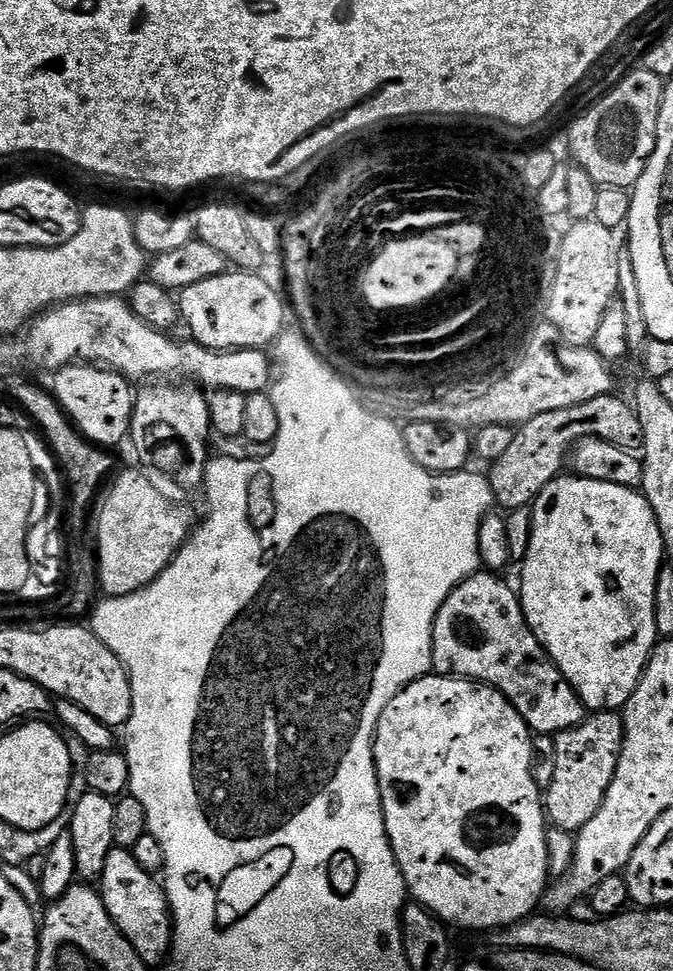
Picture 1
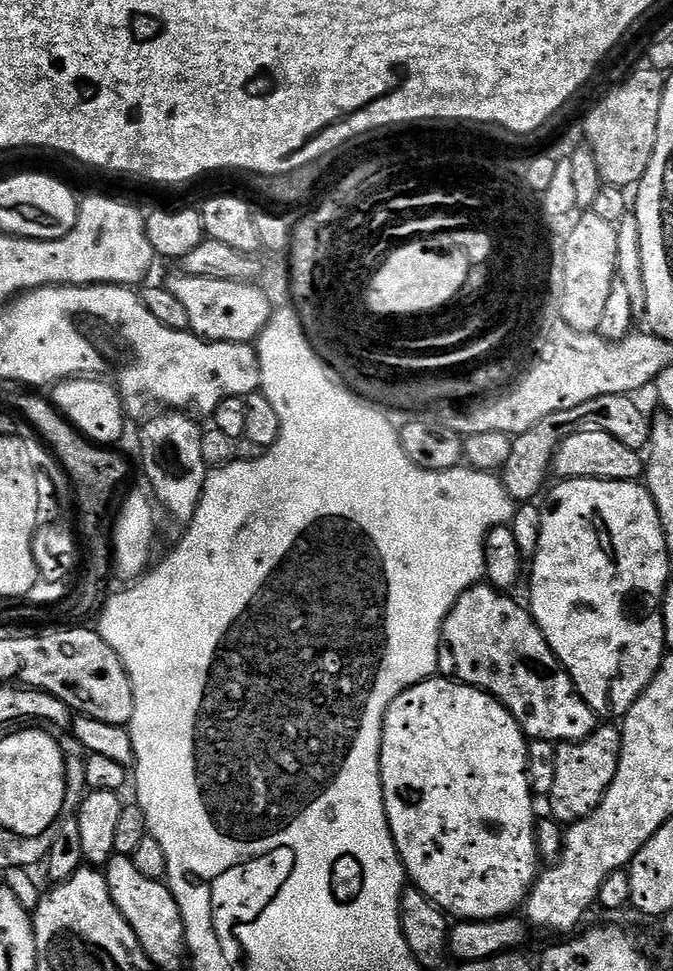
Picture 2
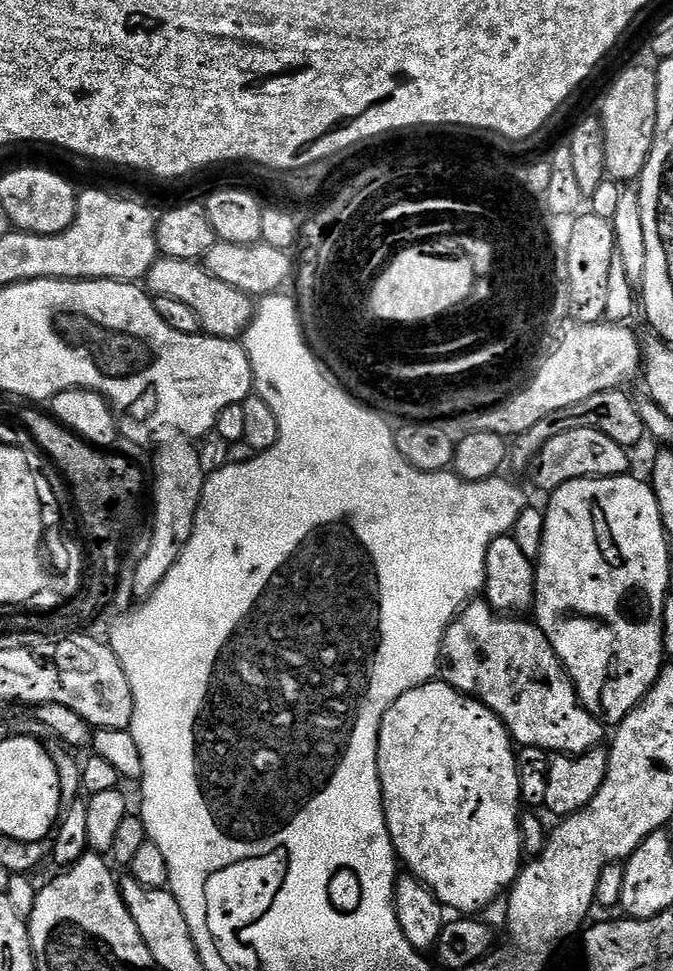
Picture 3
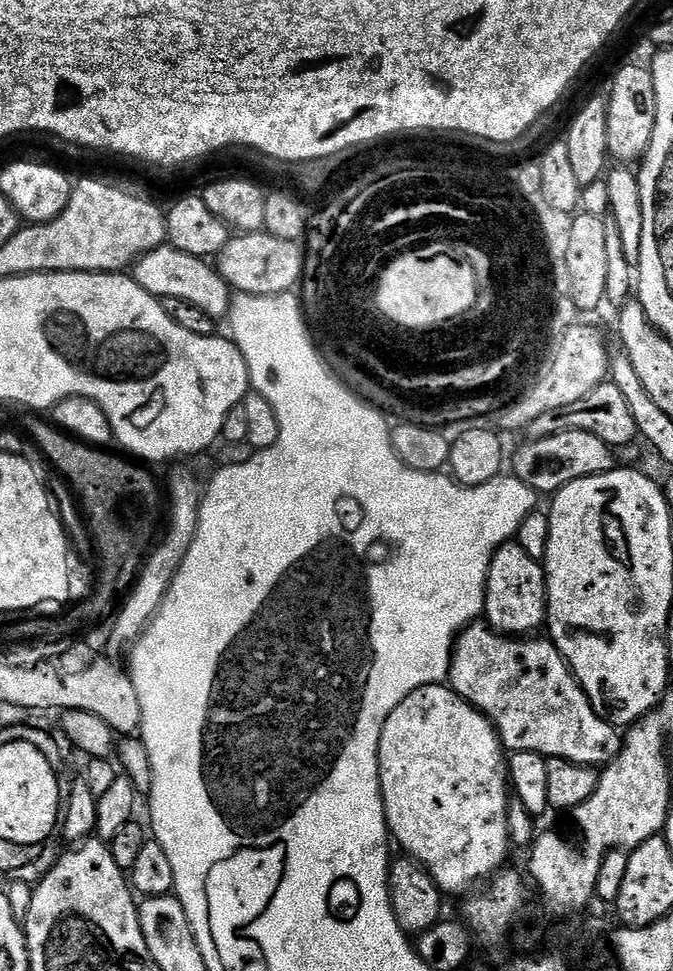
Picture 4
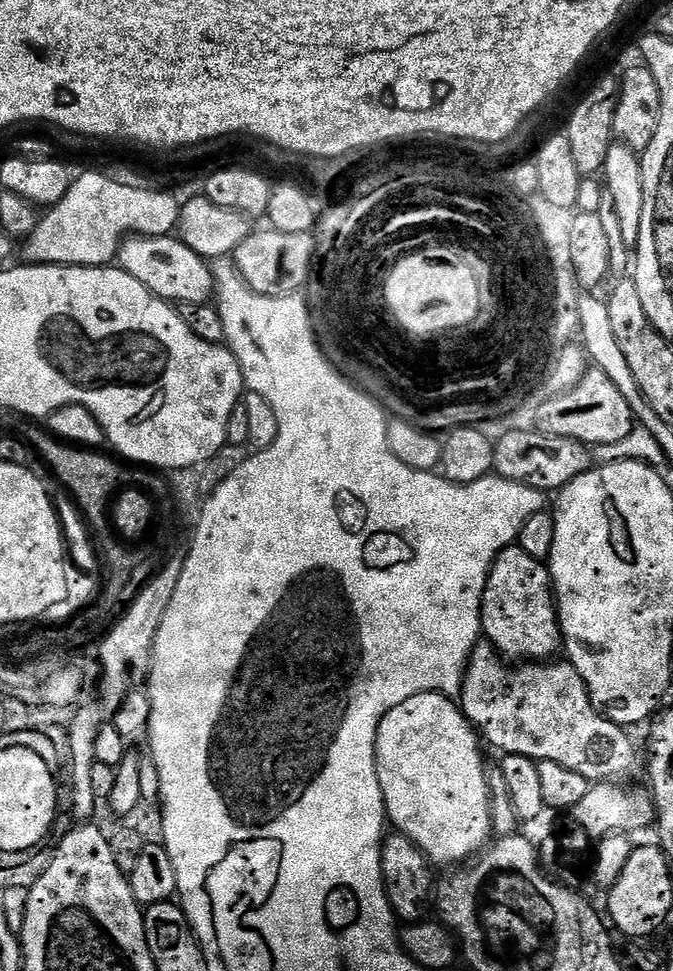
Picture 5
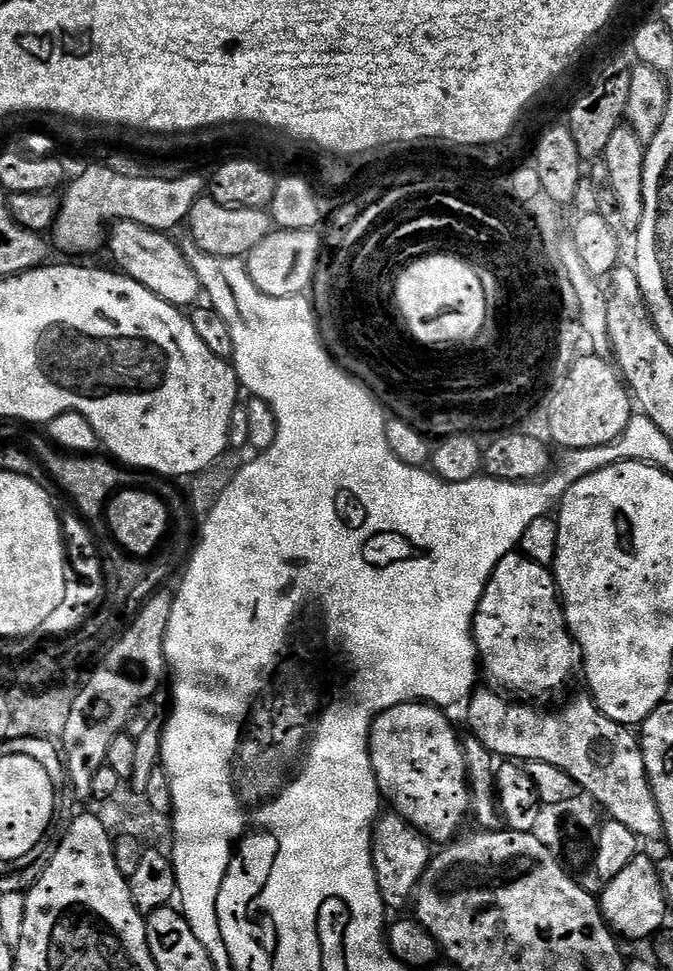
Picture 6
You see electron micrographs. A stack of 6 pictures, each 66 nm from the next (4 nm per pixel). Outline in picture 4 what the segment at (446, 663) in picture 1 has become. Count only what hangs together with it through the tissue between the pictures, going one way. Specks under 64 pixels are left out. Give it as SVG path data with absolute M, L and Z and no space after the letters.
M473 622L459 633L452 646L452 665L447 683L453 690L491 720L500 742L509 753L530 750L546 758L569 760L575 764L607 766L620 754L621 733L590 706L588 695L551 639L513 638L497 634L487 623Z

